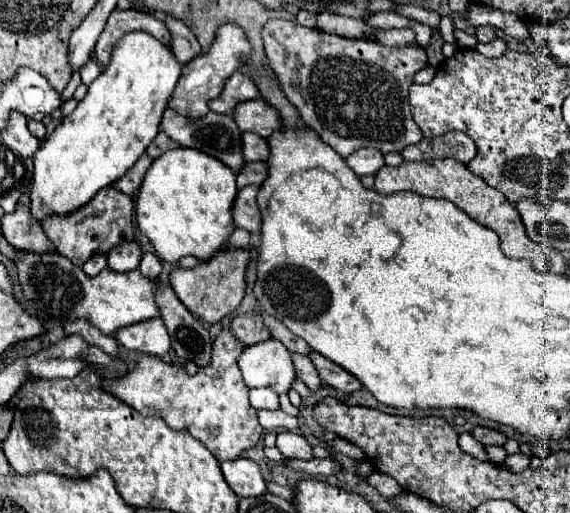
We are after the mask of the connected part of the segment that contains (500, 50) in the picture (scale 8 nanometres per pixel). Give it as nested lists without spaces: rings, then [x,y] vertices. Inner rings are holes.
[[[495,38],[495,40],[487,42],[487,44],[481,44],[481,42],[479,42],[479,44],[475,46],[475,50],[481,52],[483,56],[487,56],[487,58],[499,58],[499,56],[505,54],[507,44],[505,44],[501,38]]]

